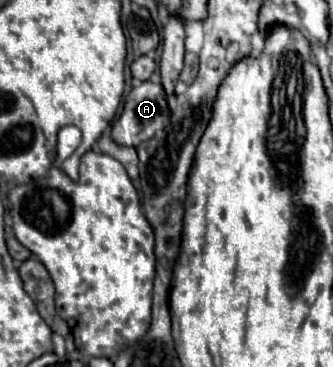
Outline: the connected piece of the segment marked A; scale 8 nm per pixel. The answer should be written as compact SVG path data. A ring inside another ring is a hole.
M143 81L141 85L137 85L129 91L125 105L123 105L123 111L111 127L111 139L117 145L137 147L141 141L151 139L157 131L163 131L169 123L171 123L171 109L167 105L167 95L165 95L163 85L153 83L153 81Z

